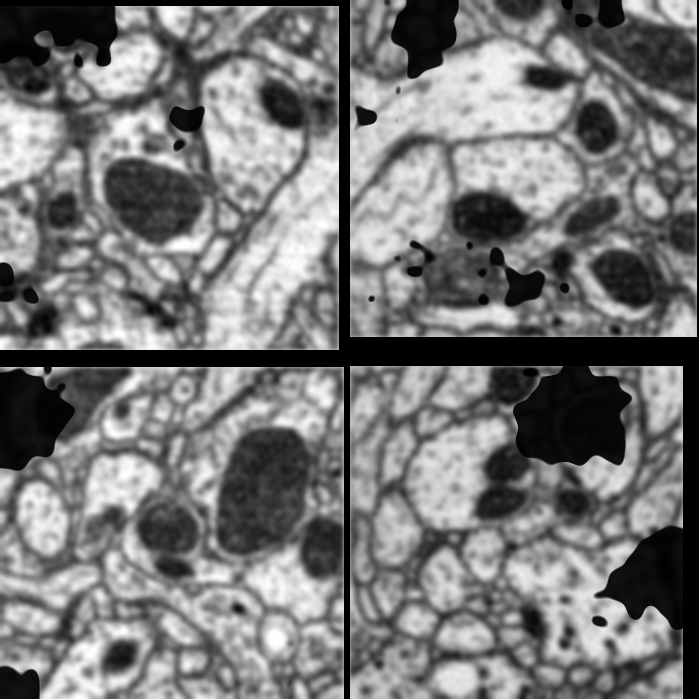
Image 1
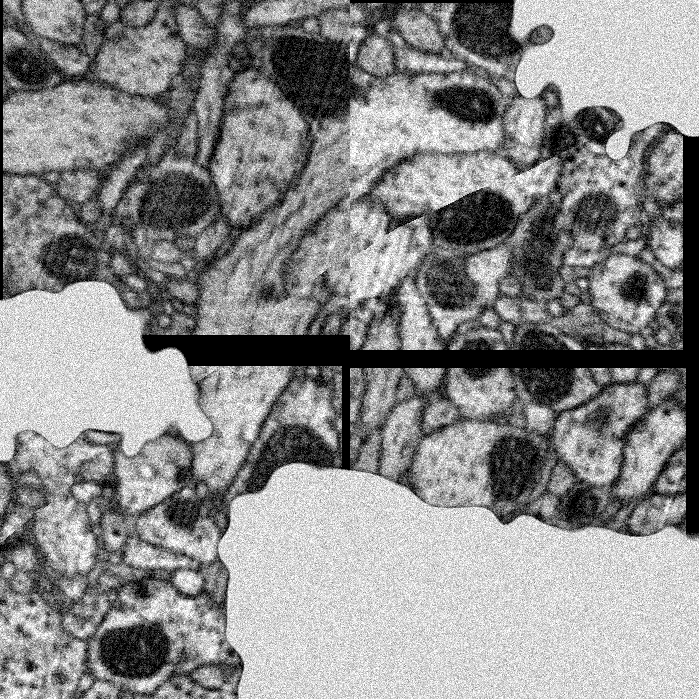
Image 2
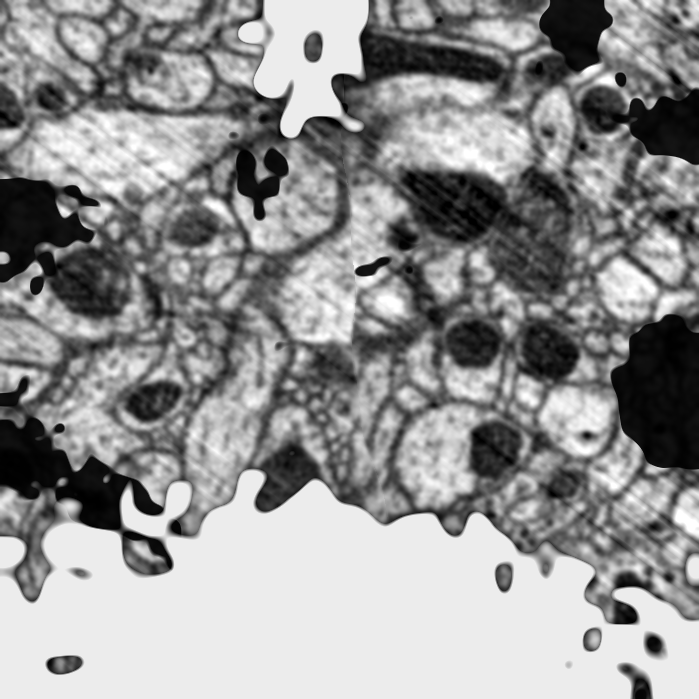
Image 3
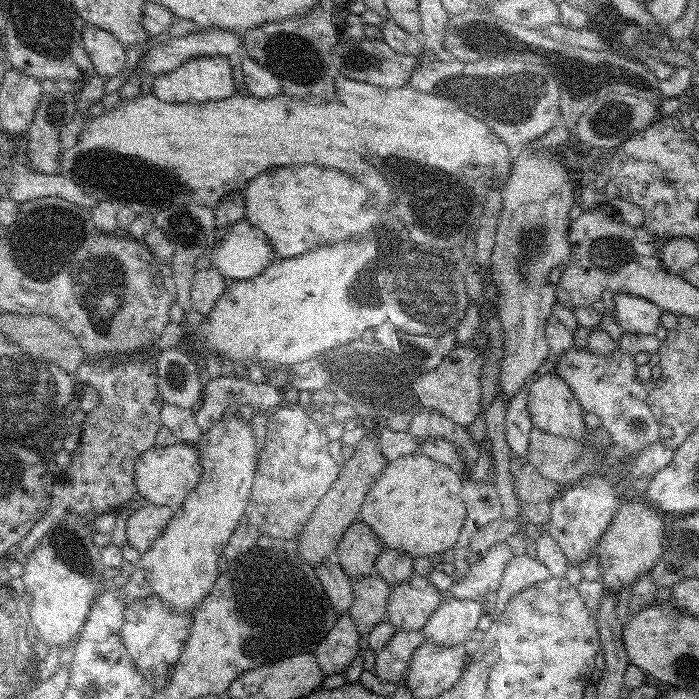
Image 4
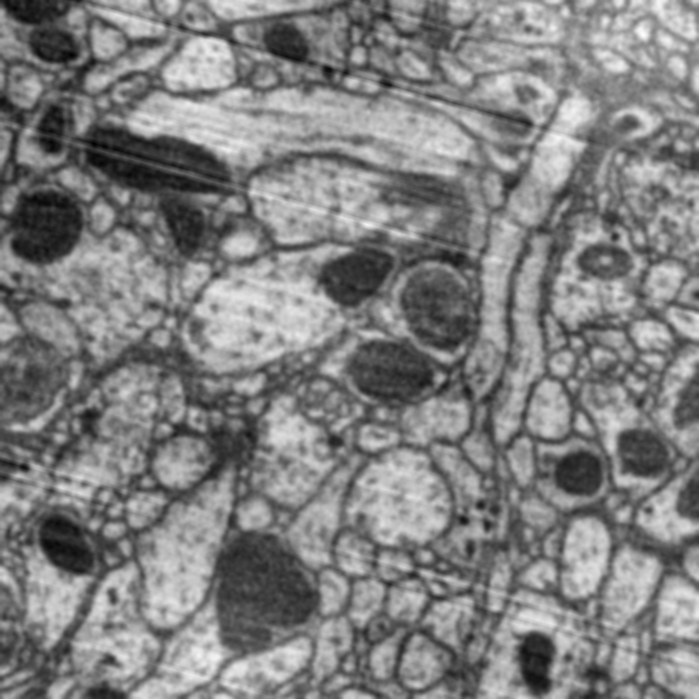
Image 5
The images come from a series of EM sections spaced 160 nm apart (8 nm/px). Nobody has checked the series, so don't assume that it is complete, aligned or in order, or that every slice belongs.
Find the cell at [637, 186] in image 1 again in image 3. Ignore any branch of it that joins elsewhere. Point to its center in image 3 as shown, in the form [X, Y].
[659, 251]

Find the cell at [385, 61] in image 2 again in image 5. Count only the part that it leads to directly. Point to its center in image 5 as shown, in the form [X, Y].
[408, 4]

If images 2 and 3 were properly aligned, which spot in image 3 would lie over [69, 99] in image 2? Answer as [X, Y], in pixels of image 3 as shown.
[87, 122]

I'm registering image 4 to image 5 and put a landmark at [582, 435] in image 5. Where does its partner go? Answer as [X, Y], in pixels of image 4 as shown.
[579, 420]

